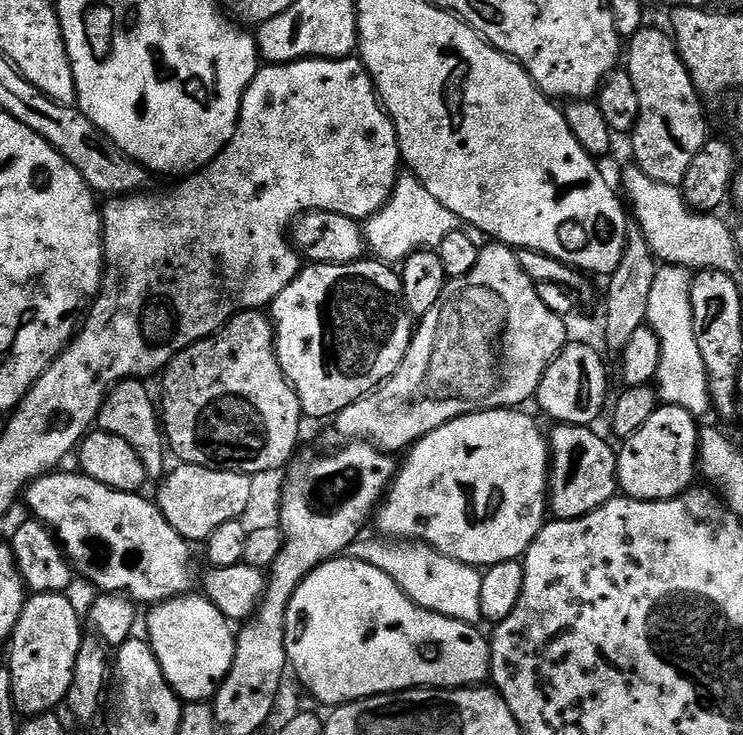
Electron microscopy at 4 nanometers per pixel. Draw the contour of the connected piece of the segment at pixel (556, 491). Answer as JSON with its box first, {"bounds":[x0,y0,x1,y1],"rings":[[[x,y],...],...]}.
{"bounds":[547,424,618,520],"rings":[[[561,424],[547,437],[550,453],[548,469],[548,506],[558,520],[582,518],[601,508],[618,492],[615,447],[611,448],[591,427],[583,424]]]}

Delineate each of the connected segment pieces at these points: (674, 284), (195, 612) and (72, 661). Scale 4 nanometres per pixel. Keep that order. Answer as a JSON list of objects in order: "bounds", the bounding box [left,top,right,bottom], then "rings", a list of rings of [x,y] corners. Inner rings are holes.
[{"bounds":[647,263,713,418],"rings":[[[661,263],[656,269],[654,286],[650,290],[647,327],[658,334],[660,361],[654,387],[659,399],[665,404],[682,406],[692,416],[703,418],[708,408],[713,407],[712,395],[708,389],[706,362],[698,350],[698,338],[694,338],[694,310],[690,290],[693,273],[680,265]]]},{"bounds":[147,594,236,702],"rings":[[[203,594],[175,596],[151,605],[148,616],[147,643],[152,645],[173,693],[184,702],[208,702],[215,697],[226,678],[236,653],[233,621],[227,620]]]},{"bounds":[6,592,86,718],"rings":[[[38,592],[29,595],[24,601],[24,609],[22,614],[18,618],[18,622],[14,626],[12,631],[12,638],[10,643],[7,645],[6,651],[9,652],[8,661],[6,661],[6,667],[10,678],[12,679],[12,703],[19,715],[24,718],[31,718],[33,716],[43,716],[45,714],[52,714],[57,711],[56,707],[63,705],[68,698],[68,691],[70,690],[70,682],[74,682],[74,666],[78,662],[78,650],[82,646],[86,632],[85,629],[80,629],[80,620],[82,624],[82,616],[76,613],[76,608],[74,605],[68,601],[69,597],[67,595],[61,594],[59,592]]]}]

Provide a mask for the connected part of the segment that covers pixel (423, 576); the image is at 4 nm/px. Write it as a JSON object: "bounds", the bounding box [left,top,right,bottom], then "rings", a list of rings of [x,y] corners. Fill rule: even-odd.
{"bounds":[351,539,482,626],"rings":[[[357,539],[352,545],[351,555],[370,566],[378,566],[382,574],[394,578],[398,587],[418,606],[473,626],[481,623],[482,575],[473,565],[458,562],[420,540],[364,539]]]}

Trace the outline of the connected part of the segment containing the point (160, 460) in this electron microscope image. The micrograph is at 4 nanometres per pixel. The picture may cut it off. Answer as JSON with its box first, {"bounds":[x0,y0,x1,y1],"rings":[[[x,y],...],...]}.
{"bounds":[96,379,166,478],"rings":[[[143,379],[122,380],[109,392],[100,413],[96,416],[99,431],[109,432],[134,446],[134,454],[142,458],[142,466],[149,478],[165,475],[164,452],[166,456],[166,437],[162,431],[162,420],[158,415],[158,404],[152,401]]]}

